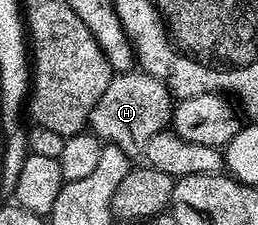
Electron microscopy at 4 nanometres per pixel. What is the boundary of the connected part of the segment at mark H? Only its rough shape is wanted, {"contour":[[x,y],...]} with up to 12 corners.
{"contour":[[118,72],[89,129],[134,156],[172,122],[161,80]]}

